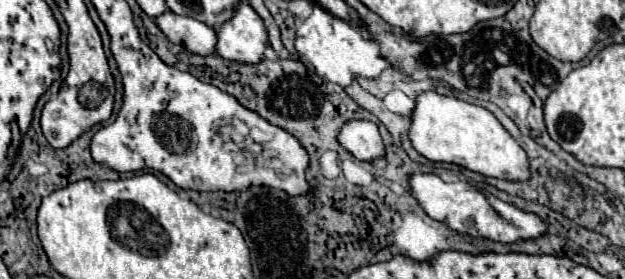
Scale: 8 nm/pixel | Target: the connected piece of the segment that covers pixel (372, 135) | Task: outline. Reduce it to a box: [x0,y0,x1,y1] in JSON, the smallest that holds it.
[337,120,385,162]

